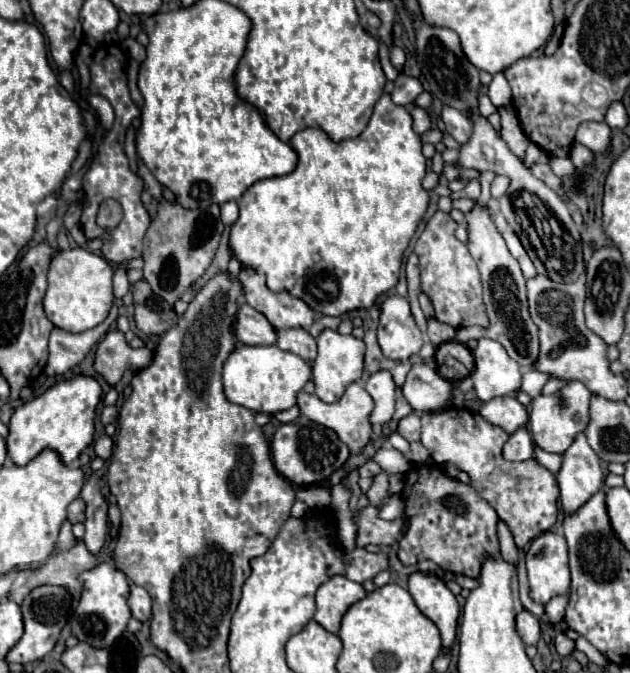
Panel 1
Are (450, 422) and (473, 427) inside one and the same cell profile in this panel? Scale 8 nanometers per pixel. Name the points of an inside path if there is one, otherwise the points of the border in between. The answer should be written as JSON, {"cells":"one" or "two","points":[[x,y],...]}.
{"cells":"one","points":[[461,420]]}

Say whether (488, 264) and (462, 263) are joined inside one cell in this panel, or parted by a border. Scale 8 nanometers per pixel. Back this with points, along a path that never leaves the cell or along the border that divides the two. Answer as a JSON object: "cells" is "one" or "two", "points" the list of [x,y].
{"cells":"two","points":[[459,330],[476,325],[489,327],[486,306],[482,297],[481,275],[466,243]]}

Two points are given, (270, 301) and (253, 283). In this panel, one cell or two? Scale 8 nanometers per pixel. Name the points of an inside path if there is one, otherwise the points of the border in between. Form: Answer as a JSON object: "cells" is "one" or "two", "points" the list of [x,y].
{"cells":"one","points":[[264,292]]}

